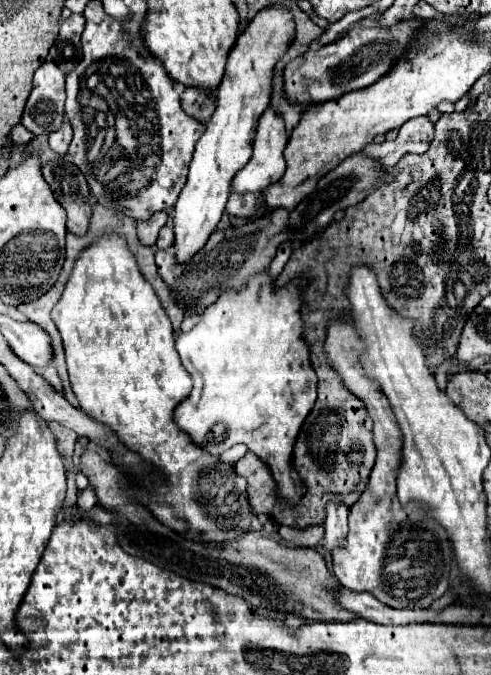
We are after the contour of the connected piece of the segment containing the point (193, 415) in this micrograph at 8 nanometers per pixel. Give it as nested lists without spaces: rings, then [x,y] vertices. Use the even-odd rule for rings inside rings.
[[[259,273],[243,293],[223,293],[215,305],[209,305],[203,311],[207,315],[175,341],[181,363],[193,379],[191,395],[181,401],[173,413],[177,427],[185,431],[197,447],[211,455],[221,455],[229,447],[245,443],[249,451],[271,467],[279,485],[279,497],[287,497],[289,501],[295,501],[295,497],[303,493],[303,485],[299,485],[299,477],[295,477],[289,463],[291,447],[295,445],[295,437],[317,399],[317,377],[309,365],[307,345],[301,337],[303,321],[299,321],[299,283],[303,281],[295,279],[287,287],[275,291],[273,279],[267,273]]]

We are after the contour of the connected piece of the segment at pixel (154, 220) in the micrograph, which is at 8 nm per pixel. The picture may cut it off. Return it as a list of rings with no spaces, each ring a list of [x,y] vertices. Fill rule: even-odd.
[[[159,211],[159,213],[155,213],[151,219],[139,221],[139,223],[137,223],[139,241],[141,241],[143,245],[155,245],[157,233],[159,233],[159,229],[161,229],[165,223],[167,223],[167,211]]]

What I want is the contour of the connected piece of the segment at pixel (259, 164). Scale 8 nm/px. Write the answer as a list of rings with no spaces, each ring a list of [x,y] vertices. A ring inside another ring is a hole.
[[[269,107],[263,117],[259,119],[257,125],[257,135],[255,135],[255,143],[253,143],[253,157],[251,161],[233,177],[231,183],[231,193],[237,195],[247,195],[247,193],[263,193],[269,185],[277,183],[283,173],[285,173],[285,159],[283,159],[283,149],[287,143],[287,133],[285,133],[285,125],[283,119]]]

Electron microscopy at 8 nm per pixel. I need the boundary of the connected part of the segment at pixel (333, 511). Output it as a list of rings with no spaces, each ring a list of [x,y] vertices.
[[[331,501],[327,507],[325,517],[325,535],[323,535],[323,549],[327,553],[333,553],[341,547],[341,537],[347,535],[347,515],[349,509],[341,501]]]

